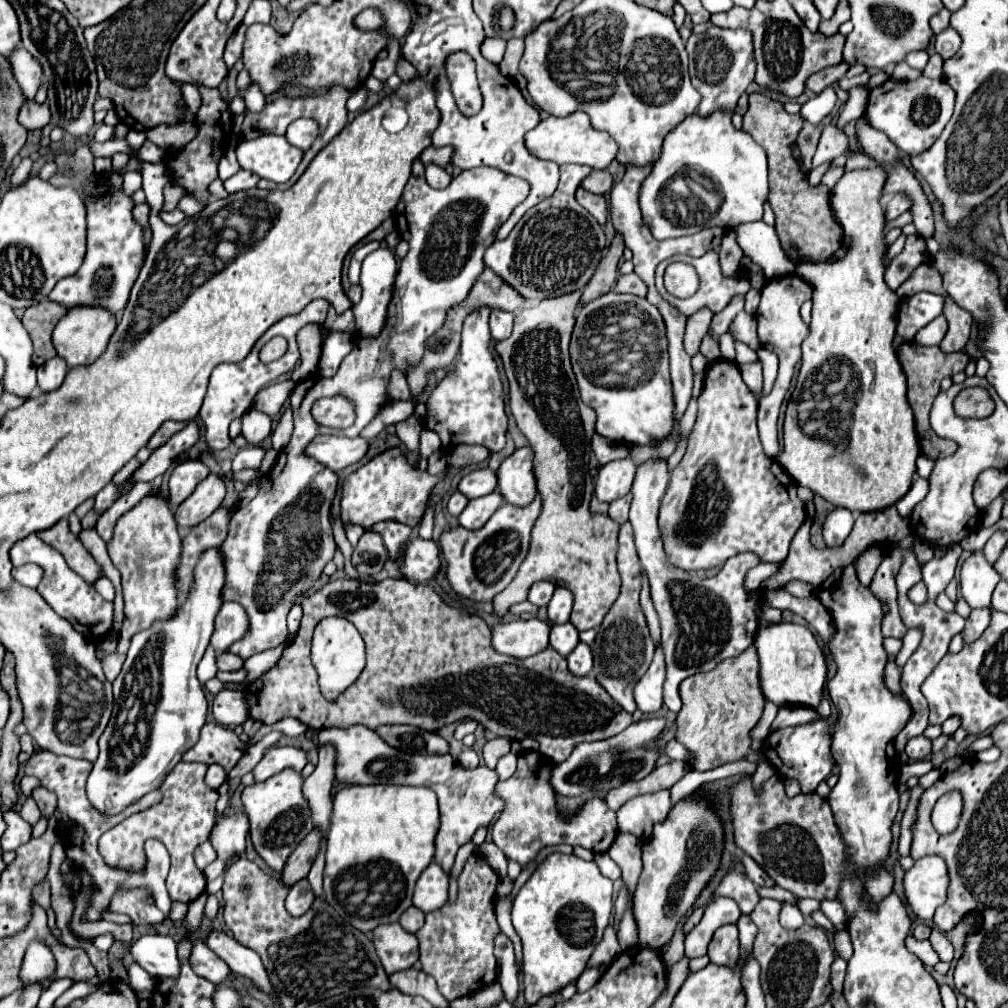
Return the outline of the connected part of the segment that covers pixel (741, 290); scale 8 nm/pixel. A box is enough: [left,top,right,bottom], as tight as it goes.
[656,250,750,316]

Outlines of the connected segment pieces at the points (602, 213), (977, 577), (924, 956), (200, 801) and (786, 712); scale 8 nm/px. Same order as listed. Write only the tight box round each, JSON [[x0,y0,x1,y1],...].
[[576,188,608,226],[960,552,1000,610],[904,934,938,966],[98,762,218,902],[772,706,820,730]]

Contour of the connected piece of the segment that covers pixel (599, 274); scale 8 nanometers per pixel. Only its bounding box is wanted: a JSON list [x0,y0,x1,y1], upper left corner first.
[580,232,624,304]

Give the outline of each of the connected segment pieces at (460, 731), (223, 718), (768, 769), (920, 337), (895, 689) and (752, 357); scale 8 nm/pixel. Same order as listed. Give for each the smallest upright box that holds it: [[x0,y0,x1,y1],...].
[[454,718,476,740],[212,690,250,726],[752,762,776,788],[914,316,948,346],[884,662,906,698],[736,342,758,364]]

